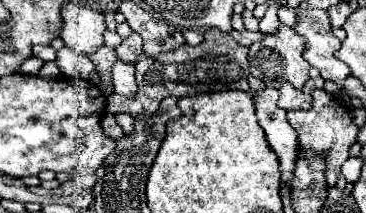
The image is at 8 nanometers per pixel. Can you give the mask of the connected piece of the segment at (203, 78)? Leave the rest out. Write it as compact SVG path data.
M215 30L205 32L205 40L199 46L181 46L173 52L159 54L149 58L141 54L137 60L137 84L139 84L139 100L141 100L141 116L151 116L159 110L159 102L167 96L183 98L205 92L223 92L223 90L249 90L249 50L239 46L229 34L221 34Z

